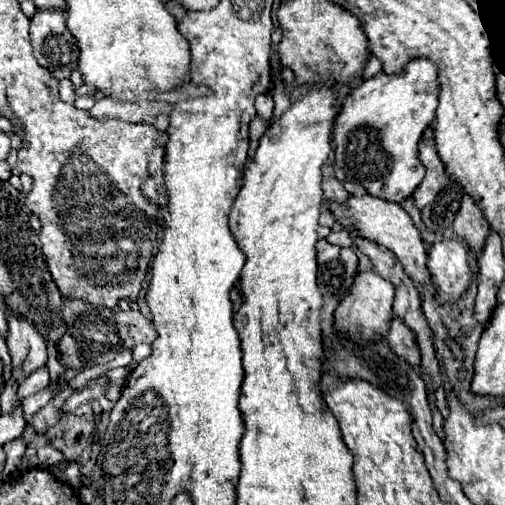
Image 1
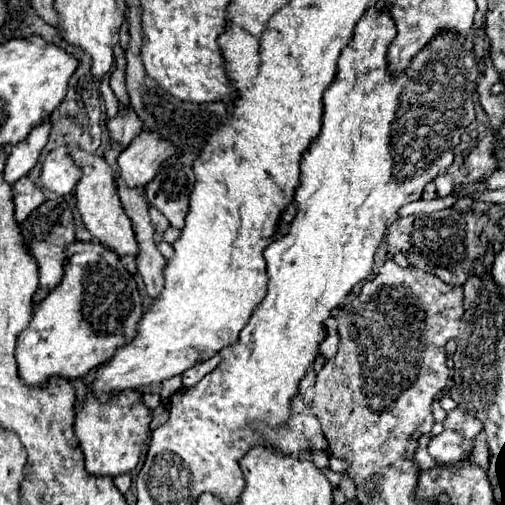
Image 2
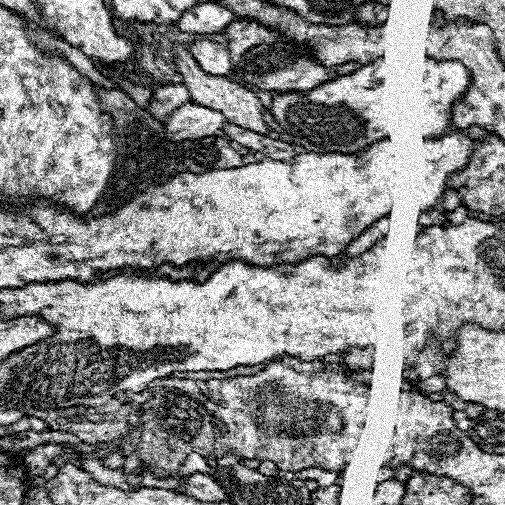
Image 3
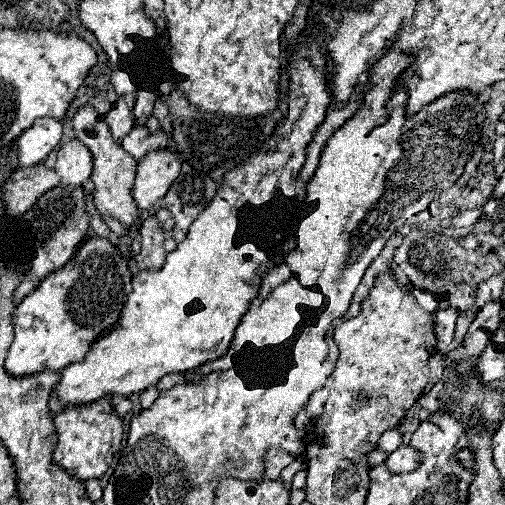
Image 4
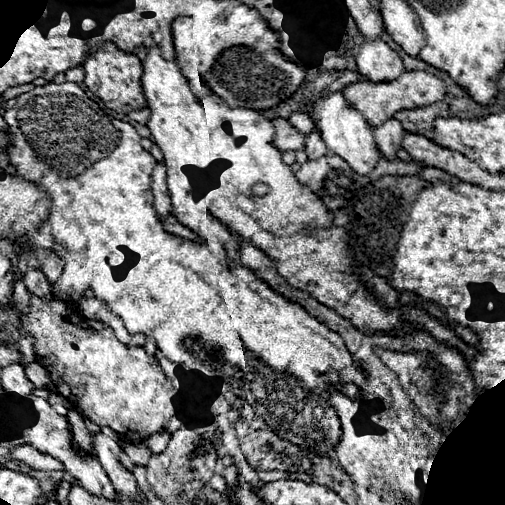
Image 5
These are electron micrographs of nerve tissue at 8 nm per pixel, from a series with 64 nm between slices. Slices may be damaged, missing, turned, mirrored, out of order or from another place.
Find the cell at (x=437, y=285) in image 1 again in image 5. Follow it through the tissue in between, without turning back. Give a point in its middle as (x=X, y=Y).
(x=377, y=62)

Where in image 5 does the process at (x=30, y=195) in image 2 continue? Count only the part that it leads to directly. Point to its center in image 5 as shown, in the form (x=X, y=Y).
(x=364, y=5)

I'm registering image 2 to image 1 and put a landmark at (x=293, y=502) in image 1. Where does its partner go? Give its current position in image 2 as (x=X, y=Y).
(x=302, y=8)

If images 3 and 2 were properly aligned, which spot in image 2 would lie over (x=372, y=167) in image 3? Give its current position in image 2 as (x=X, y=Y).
(x=140, y=357)

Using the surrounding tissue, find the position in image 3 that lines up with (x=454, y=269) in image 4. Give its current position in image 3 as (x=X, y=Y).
(x=188, y=438)

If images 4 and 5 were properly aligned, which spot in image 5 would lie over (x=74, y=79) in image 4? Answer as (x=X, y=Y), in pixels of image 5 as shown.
(x=461, y=80)

